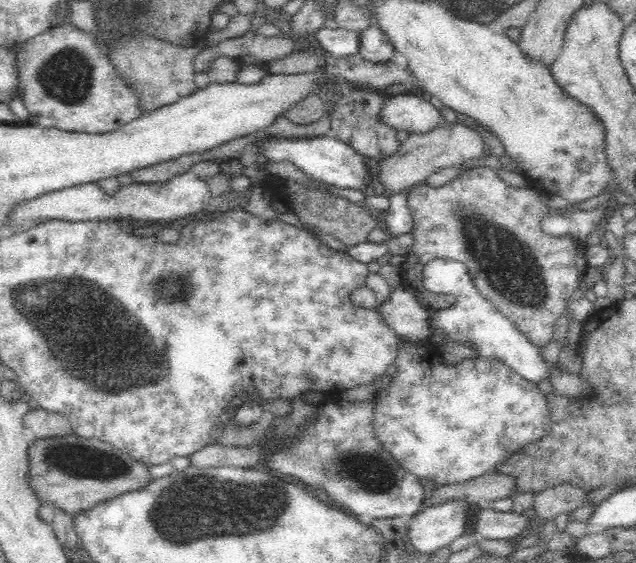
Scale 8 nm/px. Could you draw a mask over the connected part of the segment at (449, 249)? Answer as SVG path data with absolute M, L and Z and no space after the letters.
M477 166L460 173L443 187L417 185L408 195L407 205L416 235L413 252L419 255L419 262L404 275L402 286L413 289L419 301L431 311L450 308L453 303L450 295L436 294L426 288L424 267L434 259L459 260L472 271L473 283L484 294L484 298L536 346L546 346L552 340L556 320L562 316L568 298L580 286L588 264L584 246L570 238L553 238L540 231L540 220L546 214L547 206L542 202L538 190L530 186L508 186L491 167Z

